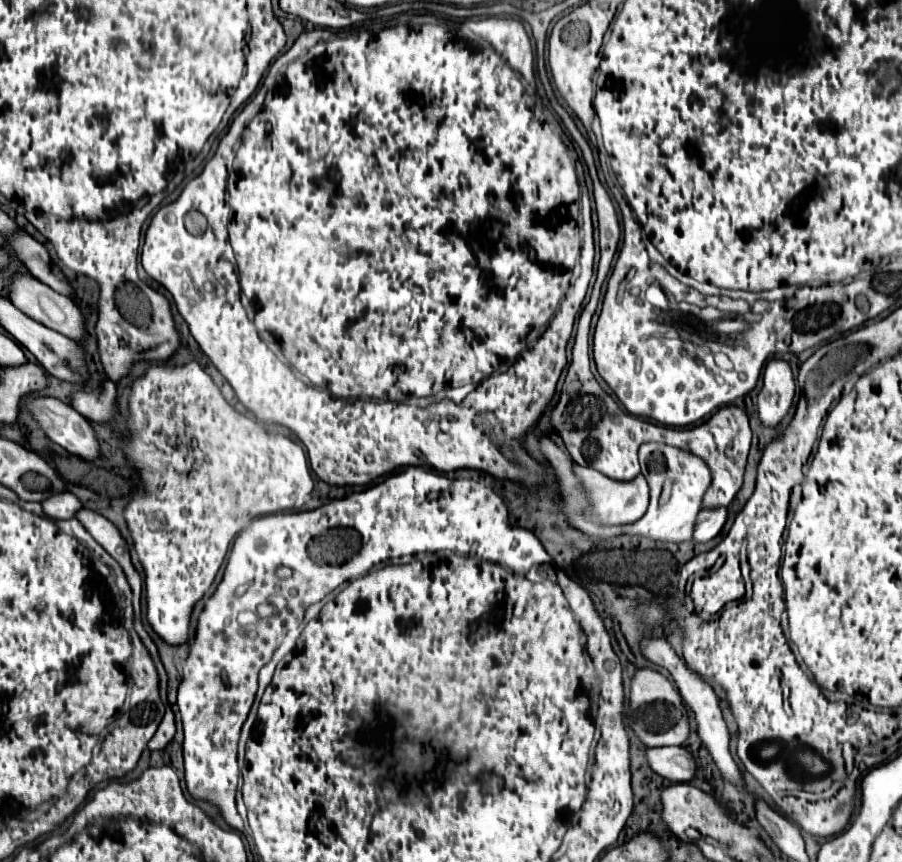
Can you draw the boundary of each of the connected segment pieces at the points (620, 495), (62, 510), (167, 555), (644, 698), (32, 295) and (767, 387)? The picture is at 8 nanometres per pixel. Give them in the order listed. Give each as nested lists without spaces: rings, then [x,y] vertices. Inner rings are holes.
[[[575,466],[575,472],[579,474],[579,478],[583,480],[589,500],[591,500],[591,508],[587,510],[587,514],[595,520],[595,522],[603,522],[603,524],[631,524],[635,520],[639,520],[649,504],[649,486],[647,480],[639,474],[635,476],[631,482],[615,482],[613,478],[607,478],[605,474],[597,472],[595,468],[583,468],[583,466]]]
[[[63,492],[63,494],[53,494],[49,500],[41,502],[43,510],[47,516],[51,518],[59,518],[59,520],[67,520],[67,518],[75,518],[77,510],[83,508],[83,504],[79,504],[77,496],[73,492]]]
[[[197,362],[183,368],[151,368],[133,384],[131,392],[131,432],[127,432],[125,448],[141,470],[147,494],[133,498],[127,508],[127,522],[139,562],[145,570],[147,618],[167,644],[183,644],[187,642],[191,608],[213,584],[237,532],[241,532],[251,518],[299,510],[313,490],[313,478],[303,446],[290,437],[267,434],[259,422],[235,412]]]
[[[637,670],[631,682],[631,704],[627,714],[627,724],[633,728],[633,732],[641,738],[641,742],[649,748],[655,746],[681,746],[689,738],[689,714],[687,706],[681,700],[677,688],[657,670]],[[681,708],[681,714],[679,714]]]
[[[17,274],[15,276],[15,282],[11,286],[11,294],[9,294],[9,300],[27,316],[31,316],[33,320],[37,320],[39,324],[75,340],[75,342],[83,342],[87,330],[85,330],[85,320],[83,320],[83,314],[81,310],[75,306],[75,302],[63,294],[57,294],[55,290],[51,290],[47,284],[31,278],[31,276],[21,276]]]
[[[781,358],[769,360],[763,372],[763,390],[757,400],[759,418],[765,426],[777,426],[791,408],[795,396],[794,376],[791,366]]]

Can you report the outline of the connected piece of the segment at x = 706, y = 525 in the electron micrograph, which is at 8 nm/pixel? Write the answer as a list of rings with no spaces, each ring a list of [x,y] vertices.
[[[719,508],[719,510],[701,510],[697,516],[697,526],[695,526],[695,534],[693,540],[697,542],[707,542],[711,538],[715,538],[723,524],[727,520],[727,508]]]

